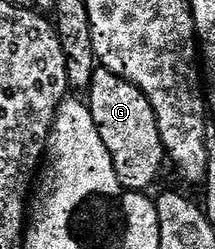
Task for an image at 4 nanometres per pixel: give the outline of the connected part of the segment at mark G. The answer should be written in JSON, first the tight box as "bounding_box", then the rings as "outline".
{"bounding_box":[86,66,166,192],"outline":[[[100,66],[92,85],[86,89],[86,103],[92,111],[94,126],[98,126],[98,134],[102,134],[102,142],[106,142],[106,150],[110,150],[110,158],[122,186],[130,192],[148,190],[159,178],[160,167],[166,164],[166,153],[154,106],[150,106],[146,94],[126,78]]]}

